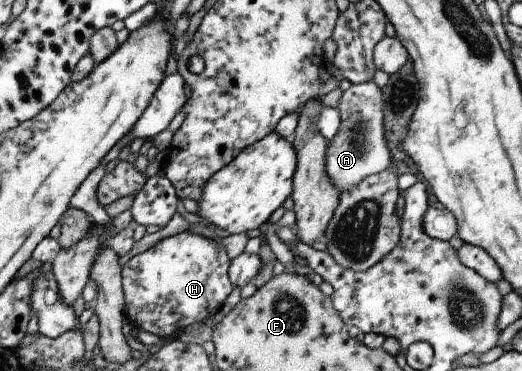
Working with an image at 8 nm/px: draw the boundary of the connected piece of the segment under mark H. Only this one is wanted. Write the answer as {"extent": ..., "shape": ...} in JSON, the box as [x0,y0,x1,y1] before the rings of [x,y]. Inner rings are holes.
{"extent":[121,231,233,338],"shape":[[[189,231],[160,240],[142,254],[132,256],[121,267],[126,319],[133,327],[160,338],[178,335],[189,324],[205,322],[220,310],[221,304],[233,289],[227,276],[229,263],[224,246],[216,240]]]}

